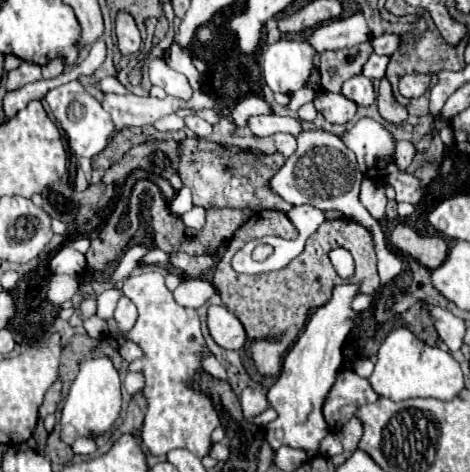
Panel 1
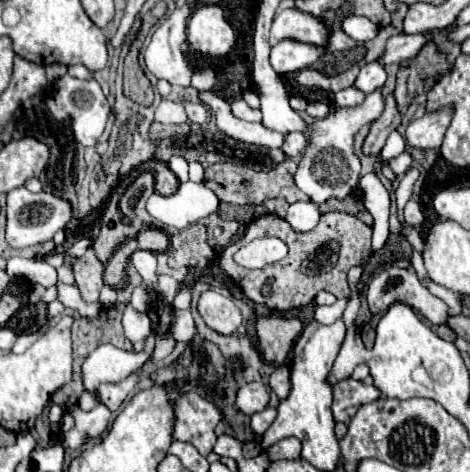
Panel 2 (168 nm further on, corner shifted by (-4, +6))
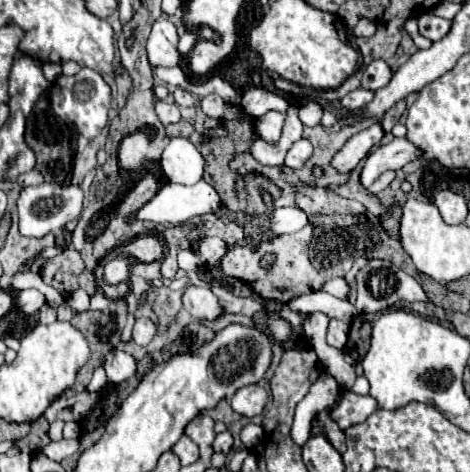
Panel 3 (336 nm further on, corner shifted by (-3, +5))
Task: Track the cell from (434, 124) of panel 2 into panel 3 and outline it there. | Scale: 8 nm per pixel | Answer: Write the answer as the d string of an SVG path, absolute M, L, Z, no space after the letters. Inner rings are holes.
M407 137L393 139L389 145L377 147L365 159L365 165L363 165L363 171L361 171L361 183L365 187L369 187L383 171L387 171L387 169L399 171L403 165L419 159L421 155L423 155L423 151L419 147L415 147L411 141L407 141Z

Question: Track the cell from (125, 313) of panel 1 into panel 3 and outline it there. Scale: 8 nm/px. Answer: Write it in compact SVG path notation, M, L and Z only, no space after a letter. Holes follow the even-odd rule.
M139 317L135 321L135 325L133 325L133 343L147 345L155 337L155 333L157 333L155 323L151 319L147 319L147 317Z

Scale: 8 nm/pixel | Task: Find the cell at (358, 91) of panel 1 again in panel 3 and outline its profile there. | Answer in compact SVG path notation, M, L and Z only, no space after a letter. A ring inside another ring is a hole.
M381 59L377 61L371 61L365 71L363 71L363 79L361 79L361 87L363 89L369 89L369 91L377 91L381 87L385 87L389 81L391 81L393 73L389 69L389 65Z

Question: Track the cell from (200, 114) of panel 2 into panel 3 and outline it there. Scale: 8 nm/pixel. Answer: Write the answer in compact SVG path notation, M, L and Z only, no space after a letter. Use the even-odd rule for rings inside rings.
M175 89L173 97L175 97L175 103L177 103L177 105L181 105L181 107L195 107L195 99L193 99L193 95L191 95L189 91Z

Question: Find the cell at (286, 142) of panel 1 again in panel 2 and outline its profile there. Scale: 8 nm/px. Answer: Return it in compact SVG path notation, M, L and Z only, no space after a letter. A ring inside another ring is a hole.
M290 132L284 140L284 146L282 146L282 150L288 158L300 156L304 152L304 148L306 148L306 136L302 132Z

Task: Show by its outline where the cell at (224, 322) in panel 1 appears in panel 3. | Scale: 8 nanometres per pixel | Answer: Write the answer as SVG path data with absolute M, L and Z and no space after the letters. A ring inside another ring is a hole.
M189 285L183 293L183 307L199 321L215 321L225 315L225 309L219 303L217 295L207 287Z

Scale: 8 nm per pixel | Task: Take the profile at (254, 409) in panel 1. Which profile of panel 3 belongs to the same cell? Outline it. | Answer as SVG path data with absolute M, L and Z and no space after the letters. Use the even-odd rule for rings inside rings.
M247 385L233 395L233 411L243 417L255 417L267 405L267 391L261 385Z

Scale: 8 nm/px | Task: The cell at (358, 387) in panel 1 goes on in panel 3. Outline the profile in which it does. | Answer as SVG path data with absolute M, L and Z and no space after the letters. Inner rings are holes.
M343 391L339 405L333 409L331 417L341 429L365 421L377 409L377 401L371 395L355 395L353 391Z

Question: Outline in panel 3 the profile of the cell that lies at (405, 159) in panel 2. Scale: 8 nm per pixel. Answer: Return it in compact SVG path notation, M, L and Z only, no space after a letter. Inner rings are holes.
M387 171L387 173L383 173L383 175L369 187L369 191L371 191L371 193L379 193L379 191L383 191L393 179L395 179L395 171Z

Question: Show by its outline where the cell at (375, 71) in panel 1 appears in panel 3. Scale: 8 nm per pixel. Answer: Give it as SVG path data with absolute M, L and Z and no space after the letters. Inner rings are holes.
M431 13L419 15L419 33L431 41L443 39L451 31L451 25L453 25L453 19L443 19Z

